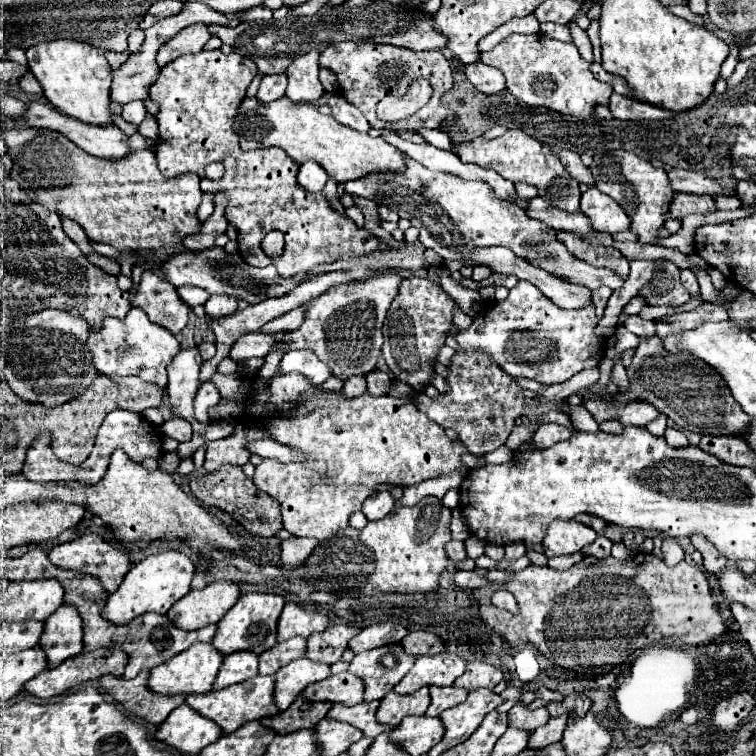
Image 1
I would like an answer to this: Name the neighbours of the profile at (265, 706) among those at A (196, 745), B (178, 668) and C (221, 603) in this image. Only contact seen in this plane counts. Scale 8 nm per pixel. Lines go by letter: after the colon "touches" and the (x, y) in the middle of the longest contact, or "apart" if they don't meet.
A: touches (205, 716)
B: touches (199, 692)
C: apart

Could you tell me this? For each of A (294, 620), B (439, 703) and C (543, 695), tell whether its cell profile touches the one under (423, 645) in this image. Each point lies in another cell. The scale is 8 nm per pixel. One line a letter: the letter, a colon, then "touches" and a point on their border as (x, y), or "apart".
A: apart
B: apart
C: apart

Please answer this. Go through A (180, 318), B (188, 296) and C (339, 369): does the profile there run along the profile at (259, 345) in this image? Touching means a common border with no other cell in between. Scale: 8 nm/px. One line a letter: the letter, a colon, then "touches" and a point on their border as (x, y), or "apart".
A: apart
B: apart
C: touches (283, 336)

